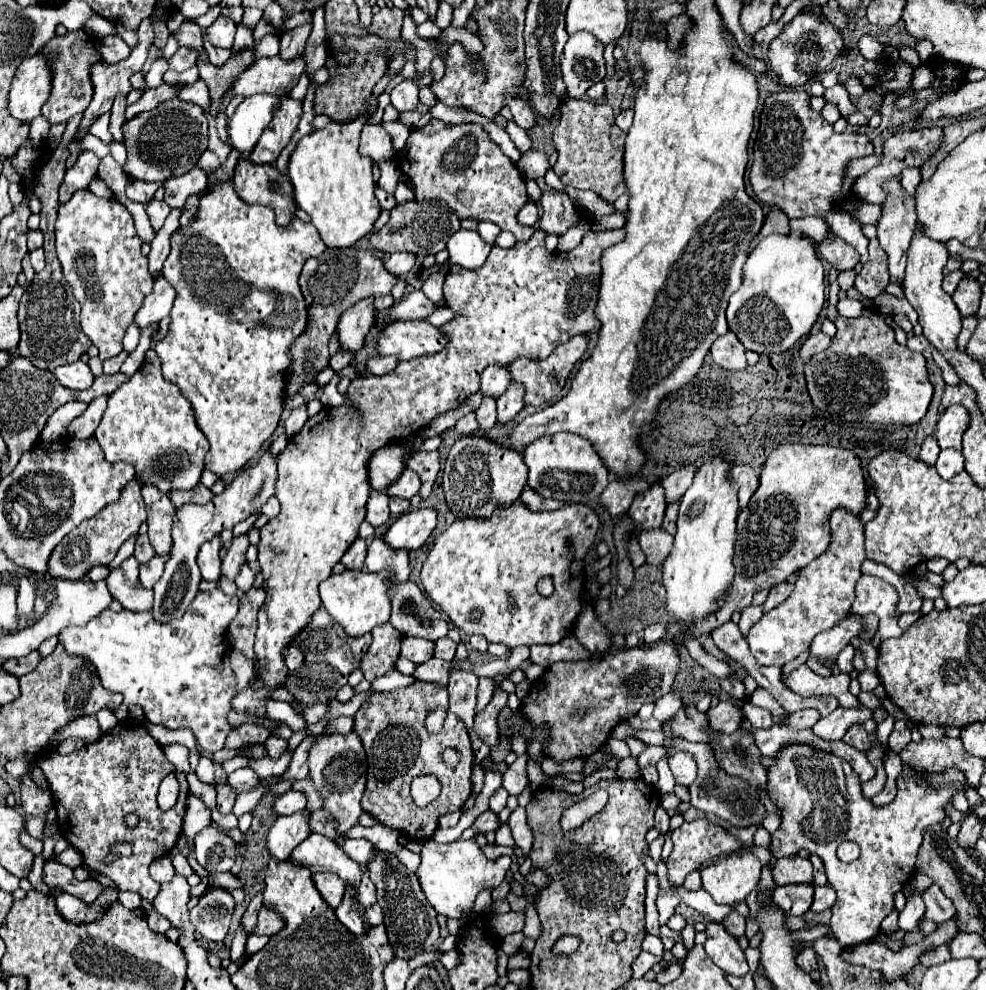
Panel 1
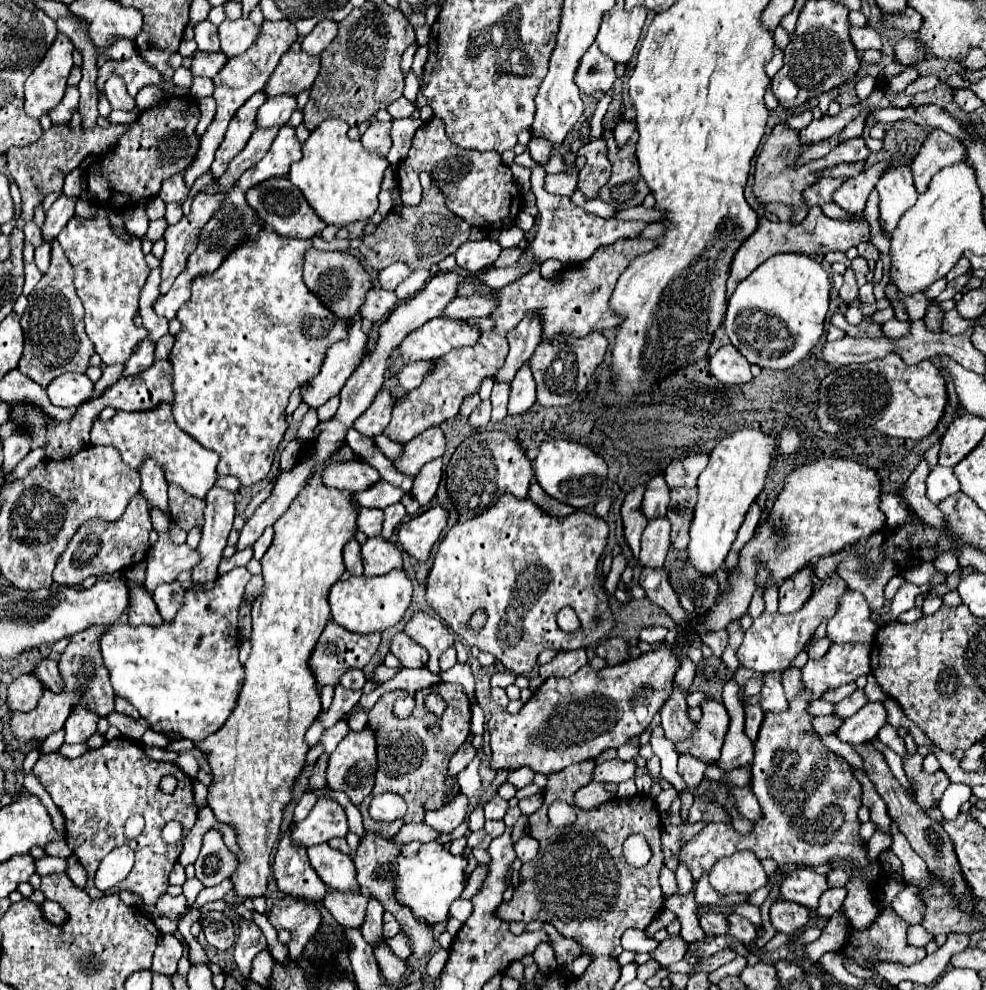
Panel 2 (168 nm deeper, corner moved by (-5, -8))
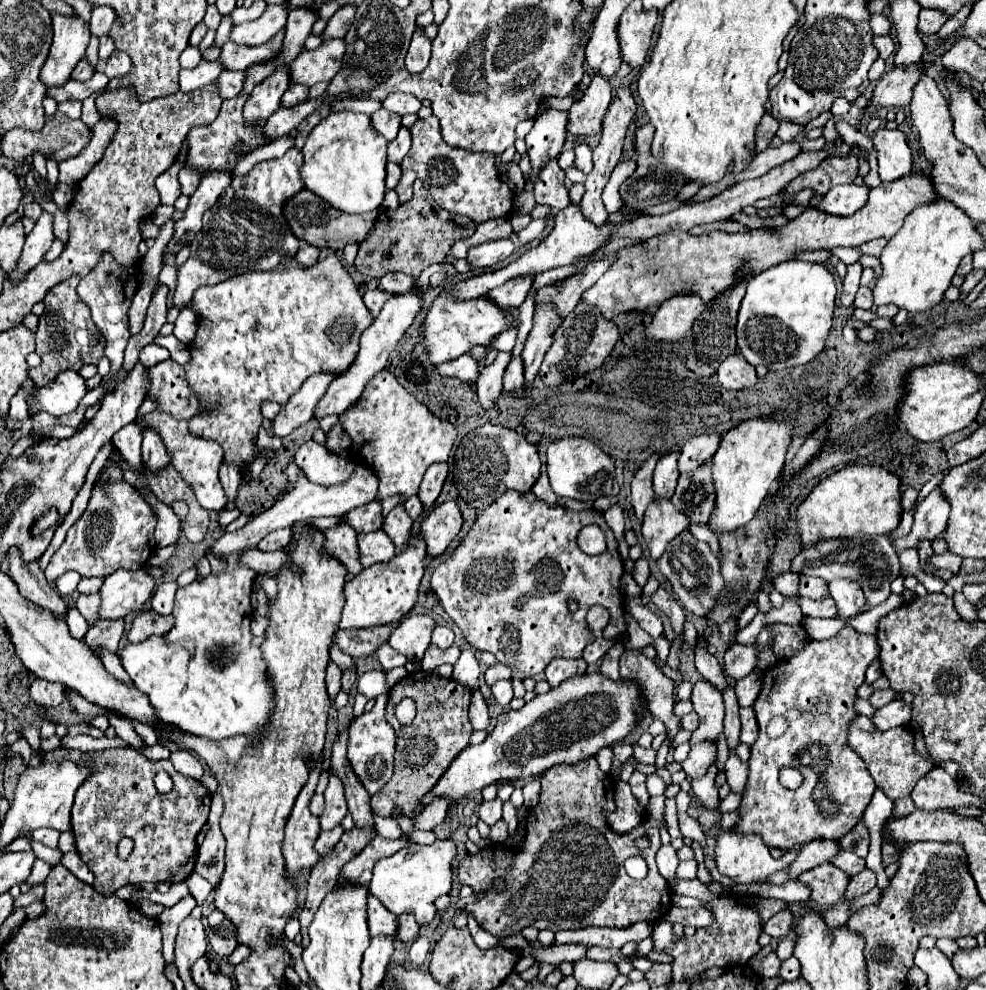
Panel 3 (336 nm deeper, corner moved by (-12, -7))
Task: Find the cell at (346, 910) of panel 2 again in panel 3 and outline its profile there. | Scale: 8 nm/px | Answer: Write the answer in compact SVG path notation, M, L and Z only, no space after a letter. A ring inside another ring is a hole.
M368 893L368 927L372 937L378 933L390 933L394 937L396 929L396 917L372 893Z

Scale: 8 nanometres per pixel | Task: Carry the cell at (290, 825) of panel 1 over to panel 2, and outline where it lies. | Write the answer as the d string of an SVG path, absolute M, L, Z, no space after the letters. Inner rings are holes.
M323 796L317 800L311 814L293 826L291 838L295 844L309 848L321 842L329 842L335 836L345 836L347 832L349 828L343 806L329 796Z

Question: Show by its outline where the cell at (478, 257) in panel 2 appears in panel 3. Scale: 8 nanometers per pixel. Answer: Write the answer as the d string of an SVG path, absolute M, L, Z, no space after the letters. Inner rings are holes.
M502 239L502 241L488 241L476 247L470 247L466 261L470 263L472 269L486 269L486 267L494 267L500 265L506 257L510 257L514 251L514 245L510 239Z

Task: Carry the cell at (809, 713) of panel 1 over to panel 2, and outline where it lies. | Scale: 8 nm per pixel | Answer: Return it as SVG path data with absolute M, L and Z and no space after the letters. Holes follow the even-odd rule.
M831 714L831 716L817 716L815 720L813 720L813 726L815 726L815 732L817 734L821 734L821 736L825 736L825 734L835 734L835 730L839 728L839 722L841 722L843 718L835 718L835 714Z

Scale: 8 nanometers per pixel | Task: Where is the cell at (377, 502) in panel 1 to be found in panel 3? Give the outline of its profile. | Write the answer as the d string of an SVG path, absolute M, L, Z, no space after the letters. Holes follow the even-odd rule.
M372 501L370 505L364 505L360 509L352 509L346 515L346 521L352 525L356 533L370 533L382 529L382 505L380 501Z

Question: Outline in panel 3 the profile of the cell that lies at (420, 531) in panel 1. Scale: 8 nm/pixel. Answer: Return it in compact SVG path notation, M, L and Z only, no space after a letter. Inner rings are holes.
M444 501L440 507L432 509L422 525L420 533L426 541L426 551L430 557L438 557L446 551L450 541L462 527L462 515L456 501Z

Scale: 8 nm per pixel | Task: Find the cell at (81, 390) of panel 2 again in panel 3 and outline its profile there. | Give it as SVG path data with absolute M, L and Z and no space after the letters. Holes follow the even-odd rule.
M62 371L50 385L38 389L38 405L30 407L30 415L36 415L38 409L54 417L74 411L80 399L86 395L86 379L76 371Z

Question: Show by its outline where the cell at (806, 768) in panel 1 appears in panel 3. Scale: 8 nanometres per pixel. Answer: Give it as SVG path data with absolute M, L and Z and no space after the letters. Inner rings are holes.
M844 627L836 637L826 641L812 641L806 649L798 651L794 657L786 661L778 661L772 669L764 673L764 687L754 703L756 719L760 725L760 737L752 745L752 755L748 761L750 775L748 787L742 795L742 803L738 807L740 821L732 827L738 833L756 833L764 839L768 847L776 847L782 851L792 851L792 847L808 845L816 839L842 839L850 833L856 823L862 821L864 809L868 807L872 793L876 789L874 779L870 777L866 763L858 757L850 745L846 745L846 721L854 717L854 699L856 689L864 683L864 673L868 665L878 657L878 641L876 635L858 633L854 627ZM772 717L786 717L788 729L784 735L772 739L766 733L766 727ZM784 767L798 769L804 777L798 789L786 789L778 781L778 773Z

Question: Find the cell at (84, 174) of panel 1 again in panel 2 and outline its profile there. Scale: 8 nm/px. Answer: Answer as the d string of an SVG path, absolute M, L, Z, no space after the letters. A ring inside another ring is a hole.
M65 194L53 202L53 206L45 212L45 222L41 226L43 242L53 242L57 238L57 234L63 230L63 226L73 216L75 202L77 202L77 198L67 198Z

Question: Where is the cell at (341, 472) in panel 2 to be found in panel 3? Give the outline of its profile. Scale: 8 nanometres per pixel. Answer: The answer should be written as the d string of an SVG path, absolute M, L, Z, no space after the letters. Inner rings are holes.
M314 439L306 441L296 451L294 461L304 471L304 475L318 485L338 485L342 481L348 481L356 467L352 459L328 453L324 445L316 443Z

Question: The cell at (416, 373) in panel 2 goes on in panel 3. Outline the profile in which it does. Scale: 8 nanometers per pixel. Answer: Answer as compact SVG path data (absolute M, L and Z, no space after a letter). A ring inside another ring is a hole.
M470 353L460 355L458 359L440 363L434 369L442 377L456 377L456 379L460 379L464 383L472 381L472 379L478 379L478 363L474 361L474 357L470 357Z

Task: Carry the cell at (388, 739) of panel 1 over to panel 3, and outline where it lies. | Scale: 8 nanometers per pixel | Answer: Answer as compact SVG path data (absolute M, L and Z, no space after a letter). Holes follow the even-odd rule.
M410 673L398 685L392 687L386 719L396 731L396 753L394 753L394 773L392 779L372 795L372 809L378 817L392 819L392 811L400 809L402 815L414 819L422 813L422 797L434 789L440 777L446 773L450 763L456 759L460 751L470 745L472 725L468 718L472 691L454 679L444 679L434 673ZM404 697L416 699L418 713L412 725L400 725L394 717L394 707Z

